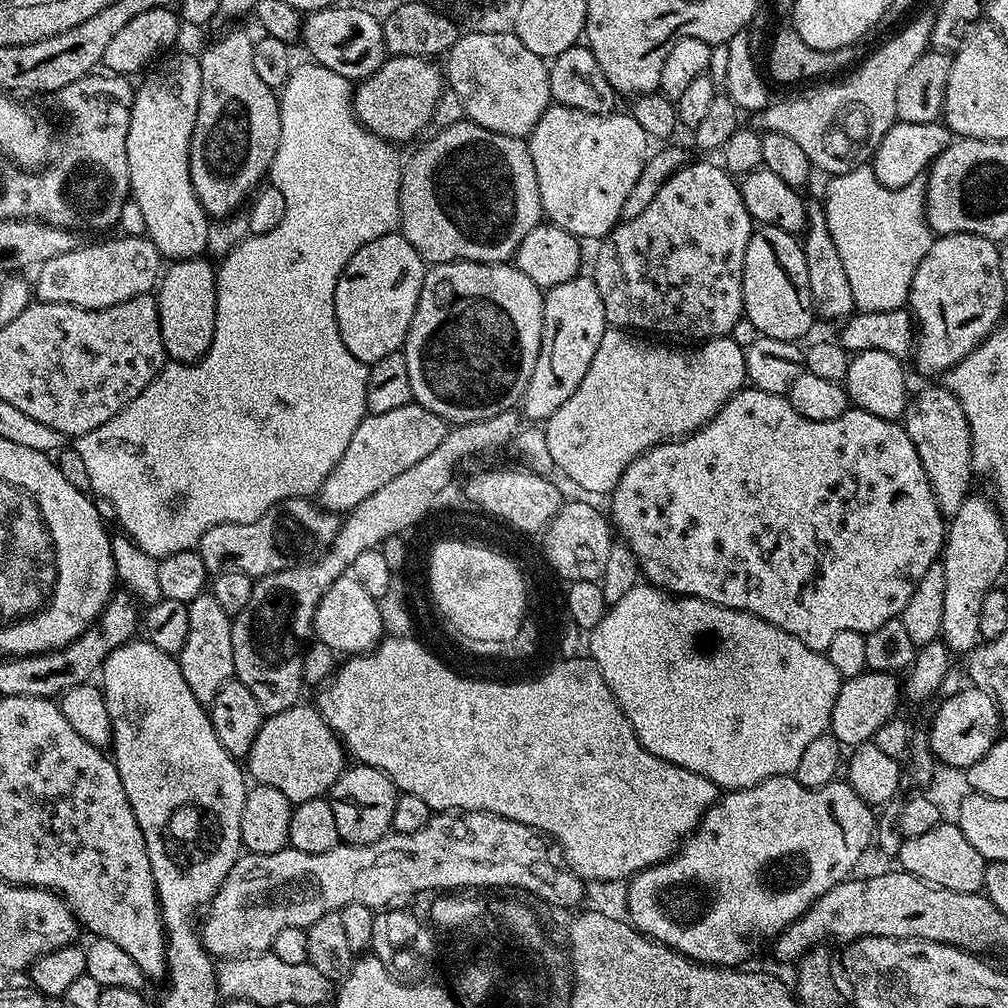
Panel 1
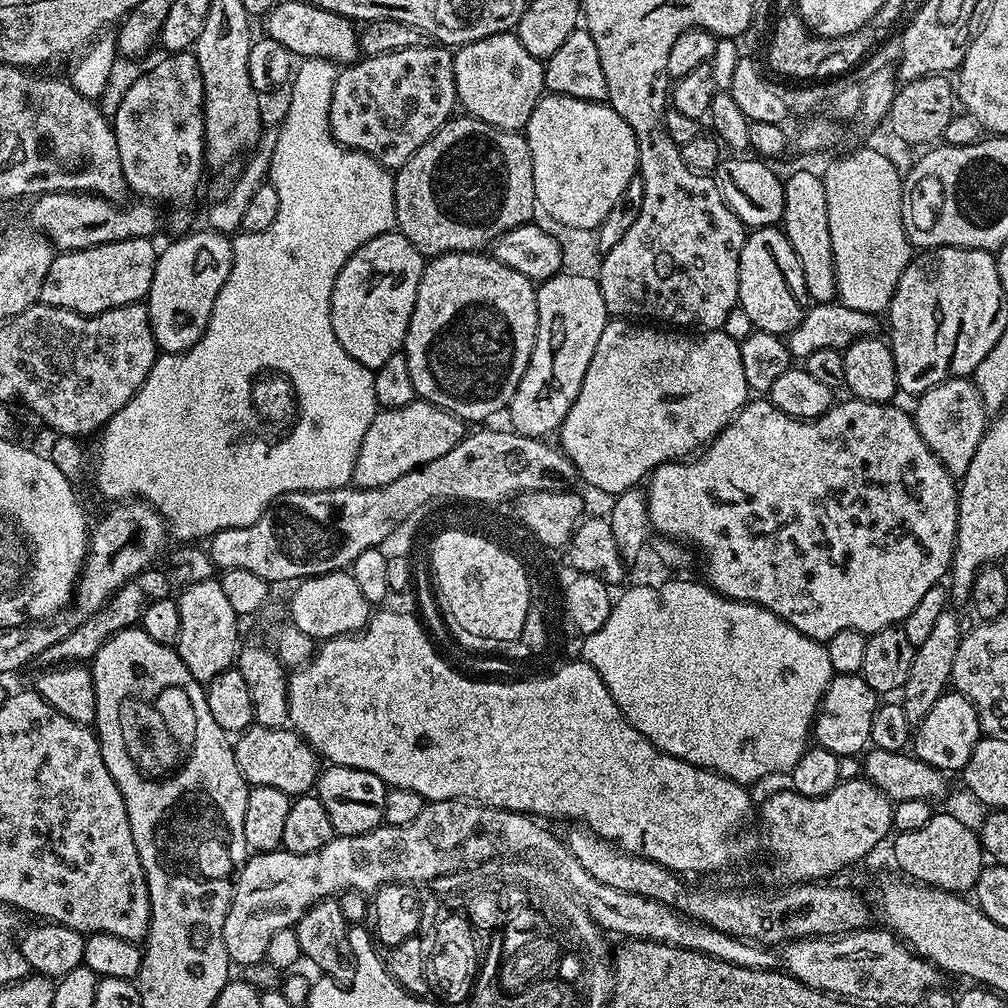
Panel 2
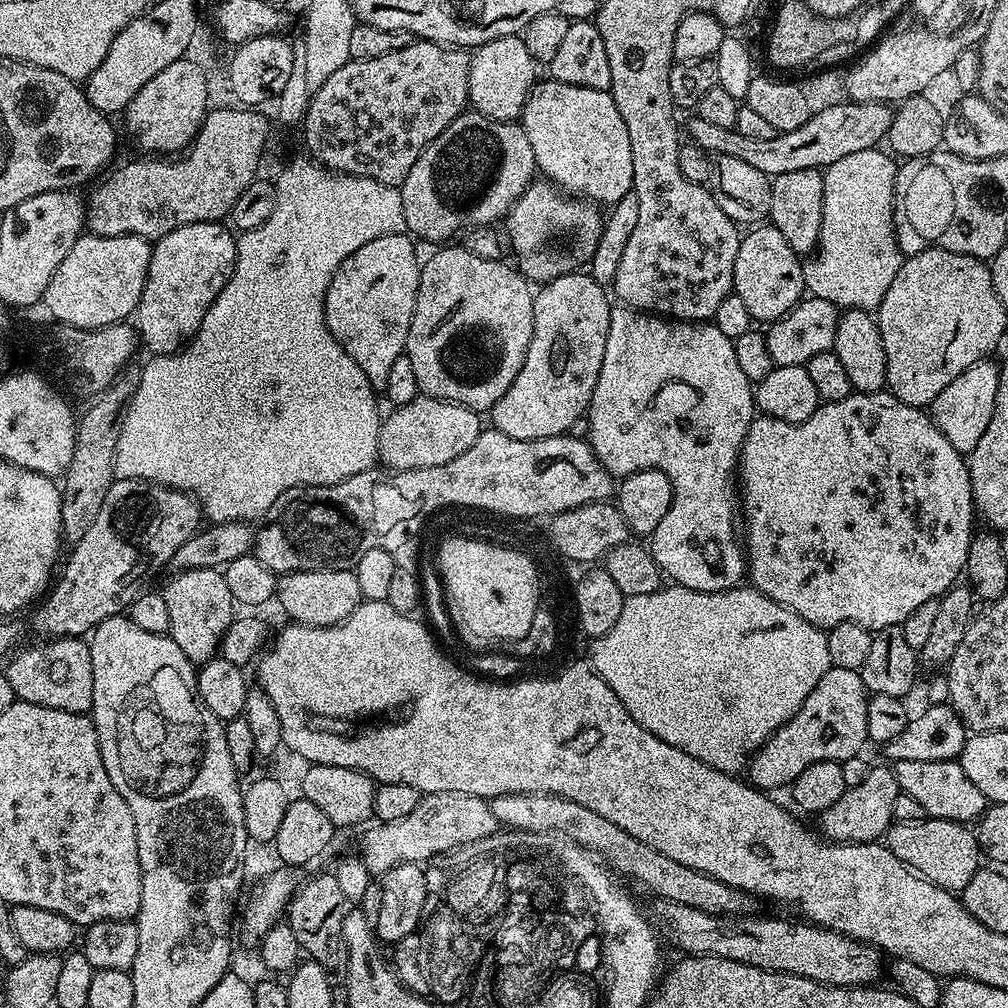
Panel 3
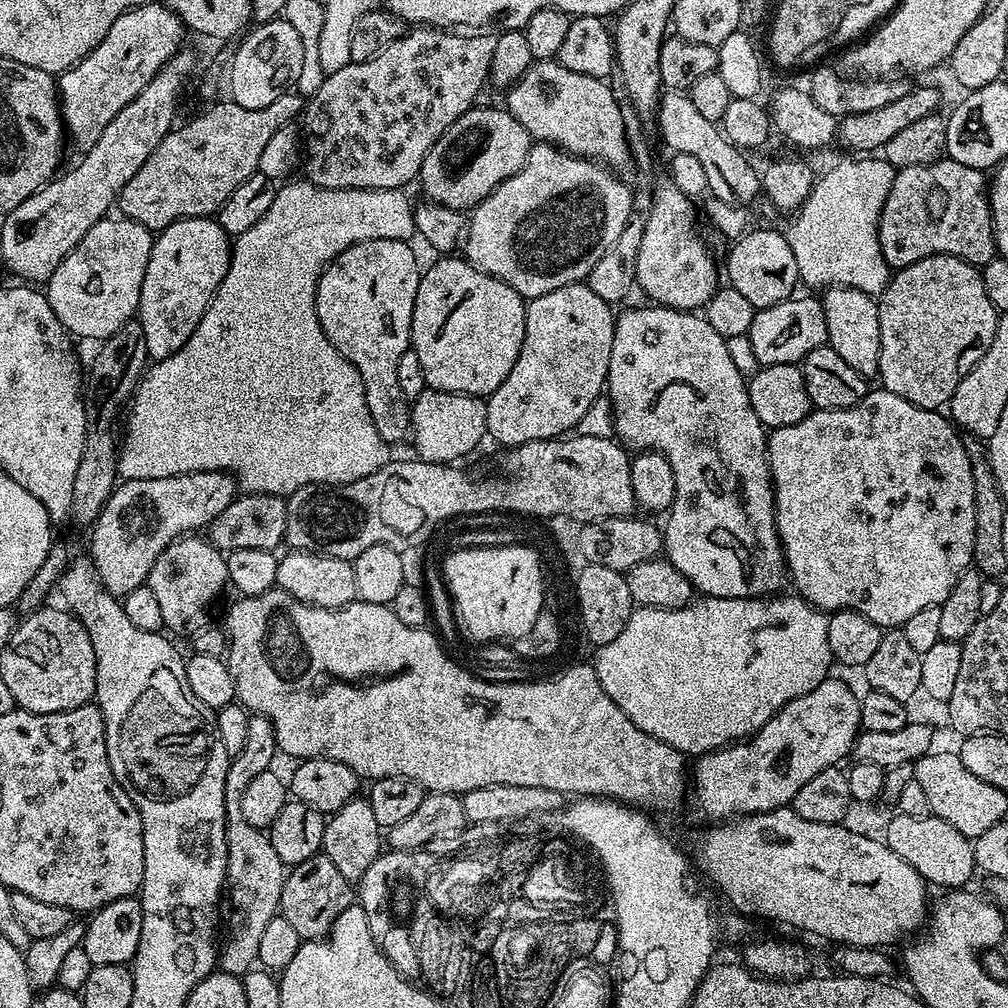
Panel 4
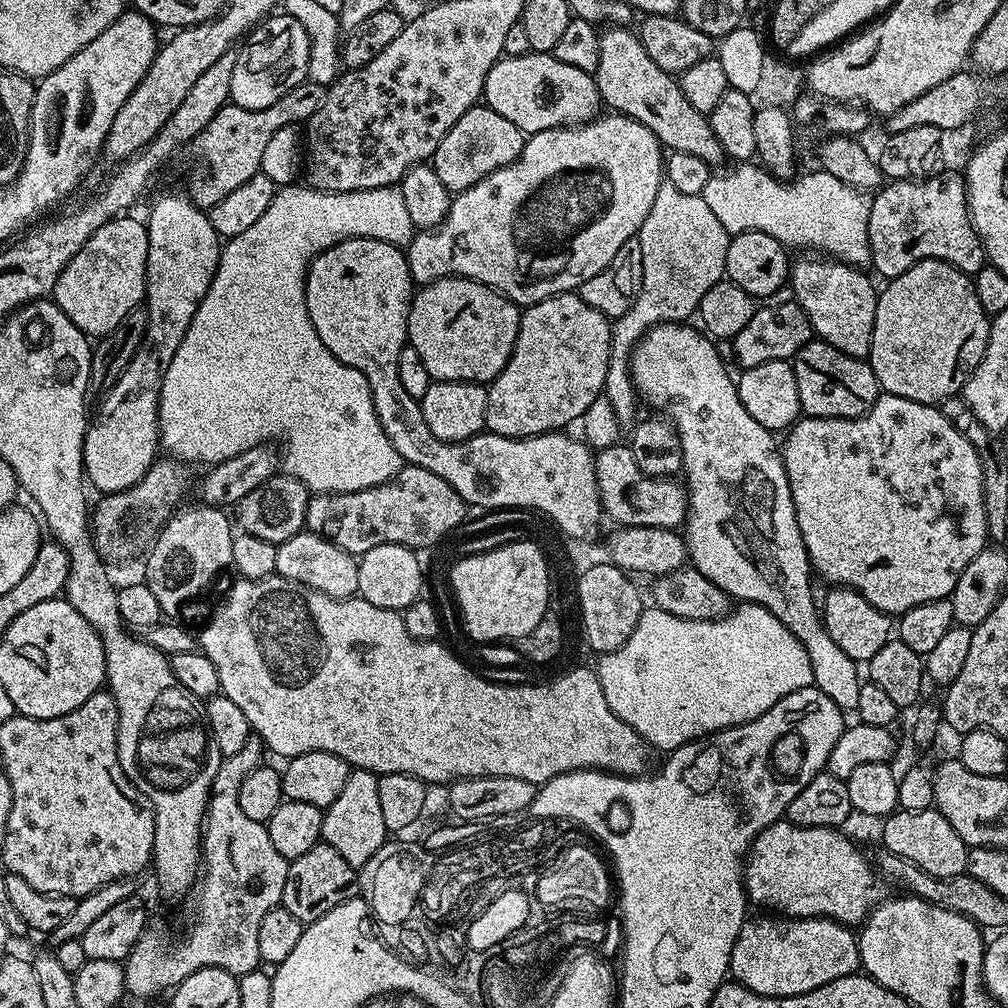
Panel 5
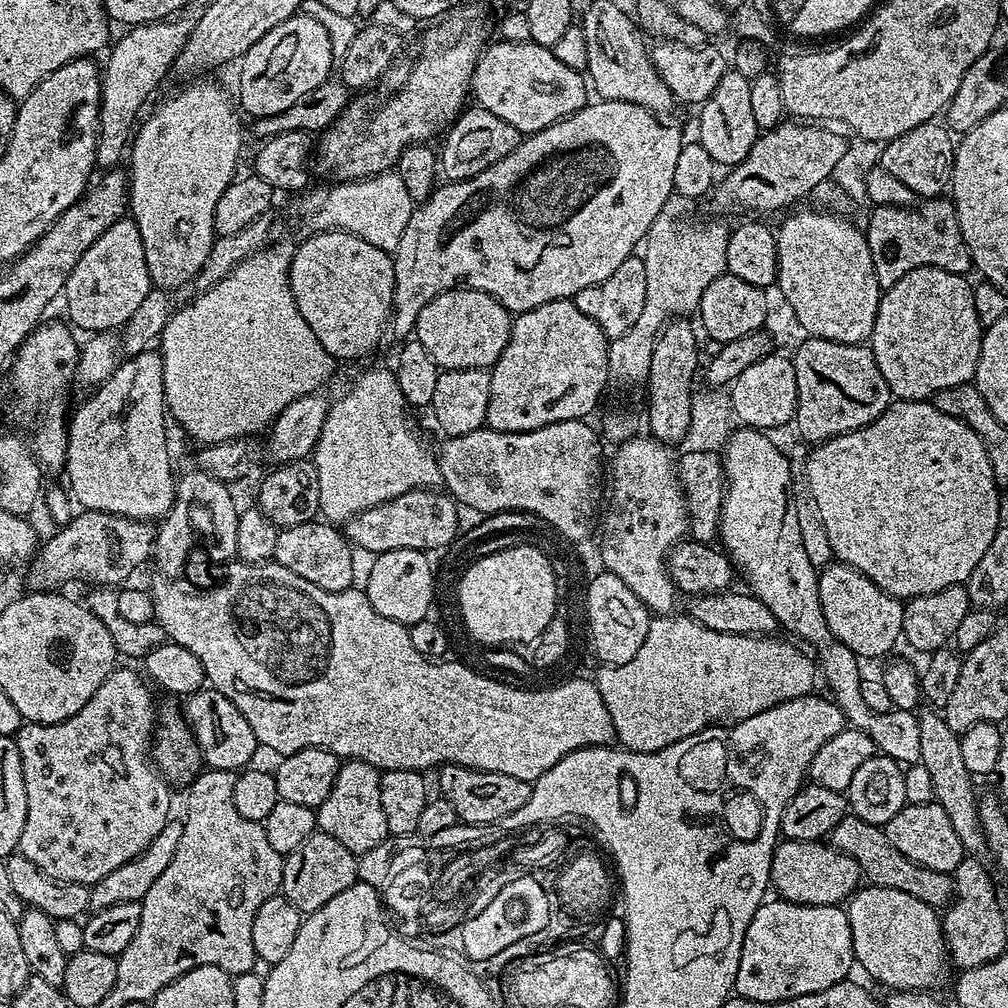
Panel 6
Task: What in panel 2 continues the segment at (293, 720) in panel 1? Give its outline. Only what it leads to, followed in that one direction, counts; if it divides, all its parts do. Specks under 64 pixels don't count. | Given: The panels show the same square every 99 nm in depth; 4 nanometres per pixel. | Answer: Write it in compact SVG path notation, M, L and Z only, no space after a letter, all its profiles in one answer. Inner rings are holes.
M257 723L235 737L234 758L249 785L274 786L274 790L282 790L289 798L311 793L322 768L315 750L291 727L267 728Z

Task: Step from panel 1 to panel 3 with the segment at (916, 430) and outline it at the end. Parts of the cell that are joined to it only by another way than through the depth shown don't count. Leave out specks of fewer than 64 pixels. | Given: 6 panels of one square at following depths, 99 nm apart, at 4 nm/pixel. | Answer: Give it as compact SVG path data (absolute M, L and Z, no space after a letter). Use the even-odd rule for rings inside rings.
M985 358L970 366L938 398L934 398L930 405L930 415L933 422L946 434L950 446L962 454L967 454L978 446L986 426L990 426L990 417L994 415L994 398L998 398L998 378L1000 369L997 361L992 358Z

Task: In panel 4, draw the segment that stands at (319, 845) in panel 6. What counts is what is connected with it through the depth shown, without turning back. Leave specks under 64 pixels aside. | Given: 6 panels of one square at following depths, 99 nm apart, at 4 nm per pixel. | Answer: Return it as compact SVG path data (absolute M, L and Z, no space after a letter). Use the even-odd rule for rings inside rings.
M317 854L311 856L306 862L295 865L295 867L285 875L279 915L284 916L286 922L290 922L290 926L294 926L294 930L298 930L301 941L322 940L327 937L328 931L334 926L338 914L342 914L342 910L346 910L353 903L353 881L345 878L340 871L335 868L334 862L330 862L330 858L326 858L323 854Z

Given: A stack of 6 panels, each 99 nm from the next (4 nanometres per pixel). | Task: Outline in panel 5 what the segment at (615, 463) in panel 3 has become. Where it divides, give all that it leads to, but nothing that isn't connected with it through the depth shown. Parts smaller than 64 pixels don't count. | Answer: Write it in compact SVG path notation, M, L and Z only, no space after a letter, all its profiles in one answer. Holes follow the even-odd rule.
M665 323L656 324L648 329L643 337L637 342L636 347L632 351L631 357L631 378L633 386L636 388L637 397L641 401L644 400L649 404L649 409L655 410L657 413L663 414L667 419L671 420L672 425L676 427L678 438L682 442L682 458L684 459L684 467L682 469L683 479L686 481L686 491L690 497L690 511L686 517L686 523L682 528L682 535L688 546L688 560L691 567L697 568L698 571L706 578L710 578L710 582L714 582L714 586L718 586L724 593L736 602L746 604L761 604L766 610L770 610L770 614L774 614L774 618L778 618L778 622L782 622L782 626L786 626L786 630L790 630L790 634L794 634L794 638L798 638L798 642L802 642L802 646L806 650L806 654L810 658L810 666L812 667L813 685L820 686L825 682L823 680L844 680L844 688L848 694L854 694L859 690L862 683L862 676L856 673L858 668L857 661L851 660L848 655L837 644L834 638L830 638L830 634L826 634L824 622L822 619L821 609L818 607L818 600L812 597L812 580L814 581L814 569L808 561L808 551L802 542L802 534L798 530L798 518L794 514L794 498L792 497L792 487L788 485L786 478L786 466L784 465L784 457L781 449L778 447L778 440L775 440L773 433L762 426L762 422L754 422L754 418L750 418L750 413L746 411L746 406L742 406L742 398L736 389L736 380L734 376L728 373L728 368L724 365L724 360L720 357L720 352L715 348L713 337L705 334L699 327L691 328L691 323Z

